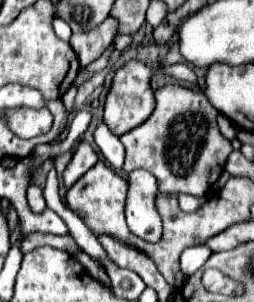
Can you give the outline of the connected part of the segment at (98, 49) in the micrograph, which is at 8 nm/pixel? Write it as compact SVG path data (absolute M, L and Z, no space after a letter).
M109 17L103 25L95 27L93 31L73 33L69 45L77 53L79 63L89 65L91 61L95 61L95 57L99 57L103 49L107 49L107 45L113 41L115 29L117 29L115 19Z

